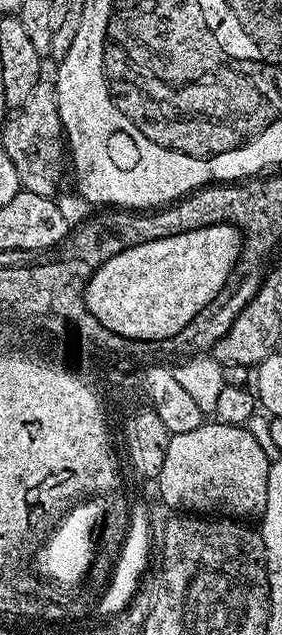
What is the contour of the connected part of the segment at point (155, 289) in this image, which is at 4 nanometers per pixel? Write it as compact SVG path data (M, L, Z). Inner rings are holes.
M205 226L204 228L196 228L192 232L184 232L176 236L168 236L160 240L152 240L145 242L139 246L128 248L124 252L114 254L107 262L93 267L93 274L87 282L86 286L86 304L88 312L92 314L104 326L113 333L118 333L121 337L131 338L132 341L138 342L162 342L167 338L176 337L177 334L183 333L207 309L211 300L220 292L221 289L231 281L234 273L234 266L237 264L238 258L244 254L244 235L242 231L236 229L235 226Z

